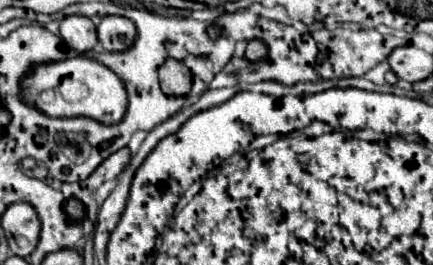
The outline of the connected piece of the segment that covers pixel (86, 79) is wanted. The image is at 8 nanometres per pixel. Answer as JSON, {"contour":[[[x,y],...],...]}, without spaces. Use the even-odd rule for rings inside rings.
{"contour":[[[78,55],[74,59],[40,63],[34,65],[28,75],[22,77],[20,89],[24,103],[36,107],[48,117],[90,117],[104,125],[120,123],[126,113],[126,89],[122,89],[120,77],[110,71],[106,65]],[[124,91],[124,105],[122,105]]]}

